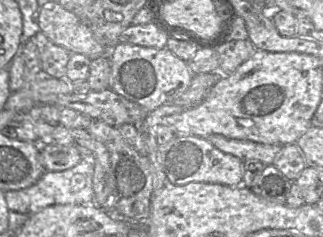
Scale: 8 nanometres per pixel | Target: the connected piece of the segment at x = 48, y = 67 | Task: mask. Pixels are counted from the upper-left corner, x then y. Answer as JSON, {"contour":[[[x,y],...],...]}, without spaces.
{"contour":[[[41,31],[30,41],[33,41],[38,48],[42,72],[55,78],[65,78],[67,64],[73,53],[53,43]]]}

